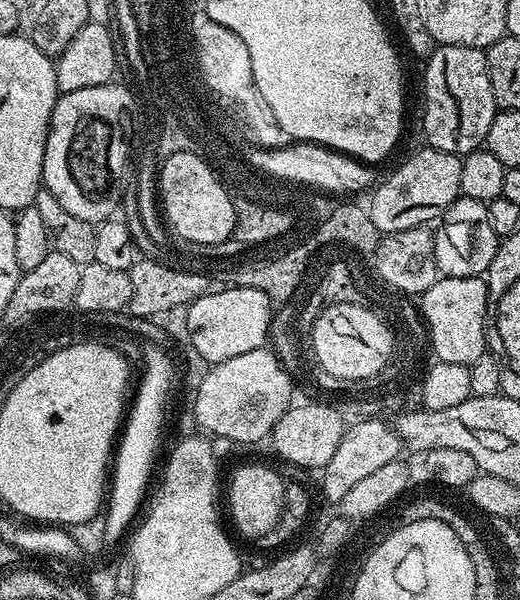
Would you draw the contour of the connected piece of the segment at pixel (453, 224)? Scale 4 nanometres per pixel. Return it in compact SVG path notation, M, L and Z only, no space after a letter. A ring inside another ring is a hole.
M462 196L442 211L441 221L434 227L434 232L437 268L440 275L449 278L477 278L486 275L501 241L500 235L493 232L493 224L489 224L487 203Z

